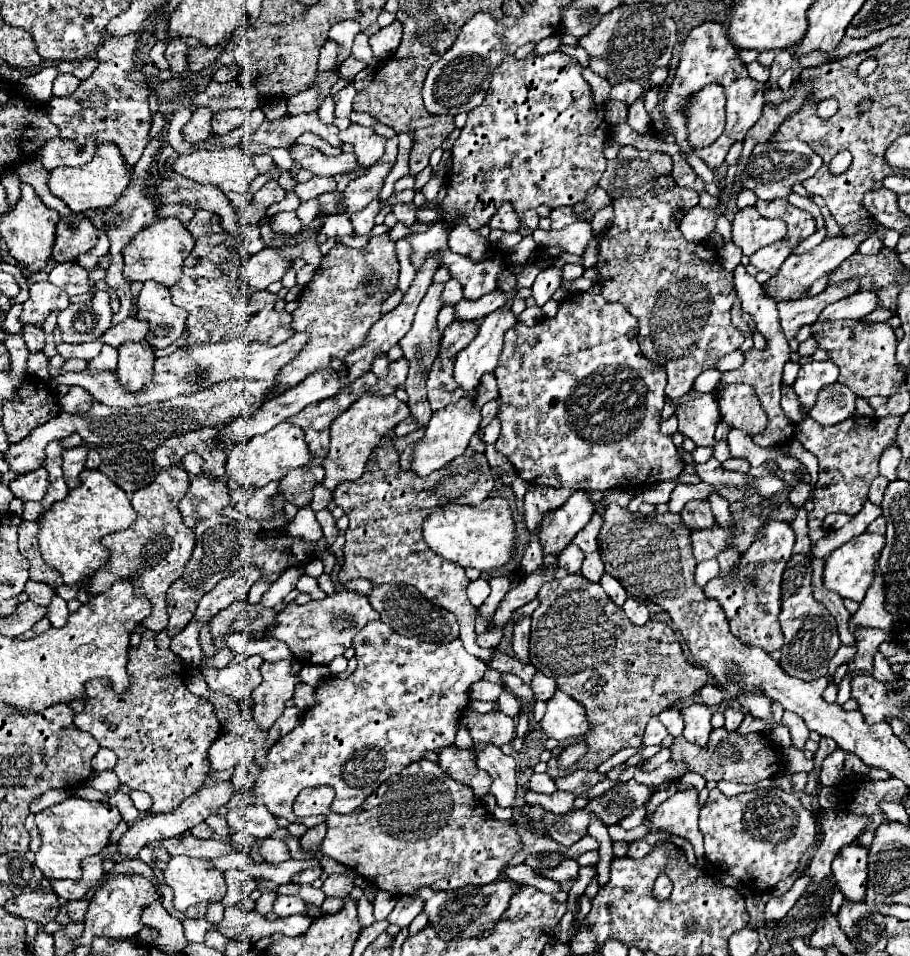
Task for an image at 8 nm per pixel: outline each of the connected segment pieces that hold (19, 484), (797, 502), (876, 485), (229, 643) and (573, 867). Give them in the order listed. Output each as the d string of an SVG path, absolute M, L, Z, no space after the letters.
M38 468L34 472L18 476L8 486L16 498L20 498L24 502L28 502L28 500L40 502L42 496L46 494L46 488L48 488L48 472L46 472L46 468Z
M800 482L800 484L790 492L790 502L792 502L796 508L800 508L800 506L806 504L808 496L810 496L810 484Z
M882 476L874 478L874 482L872 482L872 486L870 486L868 500L870 500L872 504L880 506L880 502L882 502L882 498L884 498L884 490L886 490L886 486L888 486L888 480L886 480L886 478L882 478Z
M234 632L234 634L230 634L230 636L226 636L226 648L230 650L230 652L234 652L234 654L248 654L248 648L250 646L247 646L249 642L248 636L244 639L242 638L244 634L242 632Z
M564 860L558 868L552 868L546 872L546 876L550 876L556 882L566 882L566 880L576 880L578 878L578 862L576 860Z

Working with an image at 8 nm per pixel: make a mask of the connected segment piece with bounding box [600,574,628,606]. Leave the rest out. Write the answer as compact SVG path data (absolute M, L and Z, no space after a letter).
M604 574L604 576L602 576L602 580L600 580L600 584L602 584L602 588L606 590L606 594L612 598L612 602L614 602L614 604L622 606L622 604L626 602L628 594L626 594L626 590L622 588L622 584L620 584L616 578L612 578L610 574Z

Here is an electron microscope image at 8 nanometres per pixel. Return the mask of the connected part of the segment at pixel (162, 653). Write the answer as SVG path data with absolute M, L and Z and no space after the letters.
M142 630L142 640L136 648L128 650L128 678L130 688L122 694L112 692L108 680L90 680L86 684L86 706L82 712L74 716L74 724L78 730L88 732L96 738L96 742L104 748L110 748L118 754L118 764L114 768L120 784L130 790L140 790L152 796L154 804L150 808L152 814L170 812L180 802L184 802L190 794L202 788L206 776L210 772L206 752L210 744L220 736L220 722L212 712L212 704L208 700L194 696L184 682L184 664L170 650L160 650L156 646L156 632Z

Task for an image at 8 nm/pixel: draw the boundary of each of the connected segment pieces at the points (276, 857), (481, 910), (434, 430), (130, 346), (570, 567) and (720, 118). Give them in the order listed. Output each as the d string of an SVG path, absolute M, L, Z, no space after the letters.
M266 838L266 840L262 840L260 856L266 862L286 862L286 860L290 860L290 850L288 850L286 842L274 840L274 838Z
M496 880L492 884L484 886L462 886L454 892L442 892L434 888L420 888L416 896L420 896L426 906L424 912L430 916L430 924L436 928L436 932L444 940L452 940L458 936L488 936L490 928L498 922L502 912L506 910L506 904L510 902L510 896L518 892L522 884L514 880Z
M460 398L456 404L450 404L434 412L426 426L426 436L416 444L412 470L418 476L428 476L430 472L446 466L456 456L462 456L462 450L468 448L470 438L480 430L480 422L482 422L482 416L480 416L480 408L474 404L474 398Z
M126 342L120 350L116 376L120 380L120 386L126 392L140 392L146 384L150 384L154 376L154 354L152 348L142 342Z
M568 544L558 556L558 566L564 568L568 574L578 574L582 560L584 560L584 552L578 546Z
M710 84L702 88L688 106L688 132L690 144L694 148L710 146L722 132L726 124L726 96L720 84Z

